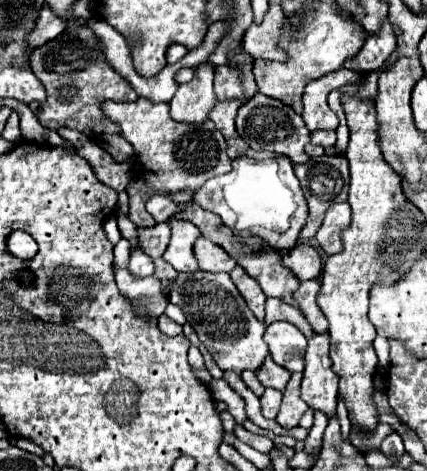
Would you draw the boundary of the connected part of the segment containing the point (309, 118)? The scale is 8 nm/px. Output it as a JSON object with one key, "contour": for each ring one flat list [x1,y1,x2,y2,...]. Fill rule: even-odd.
{"contour":[[339,68,337,72,329,72,319,80,313,80,307,84,303,94,303,122,311,132,337,128,339,120,333,116,333,112,327,106,327,94,335,88,357,82,359,76,361,76,359,72]]}

